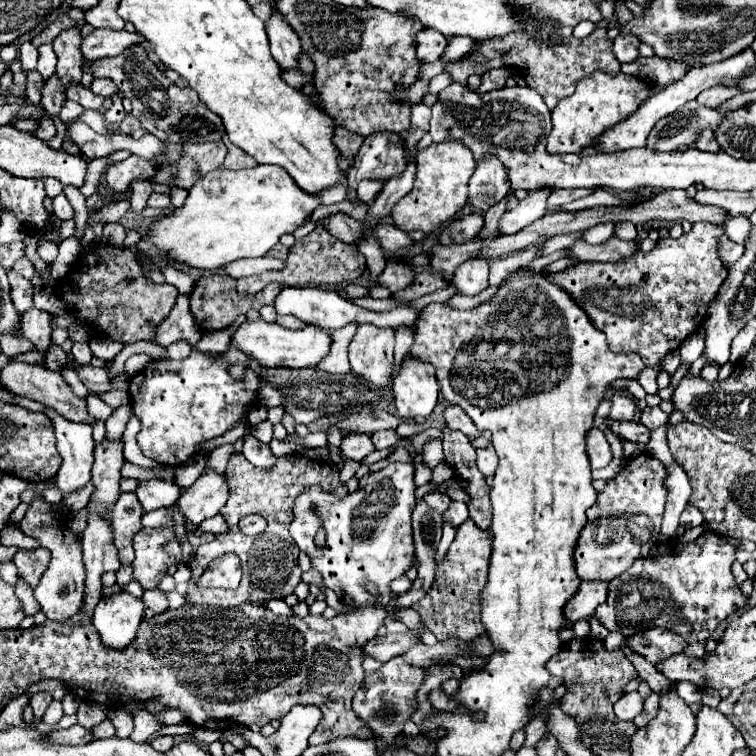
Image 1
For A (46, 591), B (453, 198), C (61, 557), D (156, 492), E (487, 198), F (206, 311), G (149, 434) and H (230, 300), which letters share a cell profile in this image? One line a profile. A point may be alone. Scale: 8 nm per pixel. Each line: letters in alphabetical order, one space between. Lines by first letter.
A C
B
D
E
F H
G

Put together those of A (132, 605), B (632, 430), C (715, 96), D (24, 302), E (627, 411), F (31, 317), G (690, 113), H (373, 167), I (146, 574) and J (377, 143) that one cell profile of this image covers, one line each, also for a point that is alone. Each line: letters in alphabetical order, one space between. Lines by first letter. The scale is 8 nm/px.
A
B
C
D
E
F
G
H J
I

